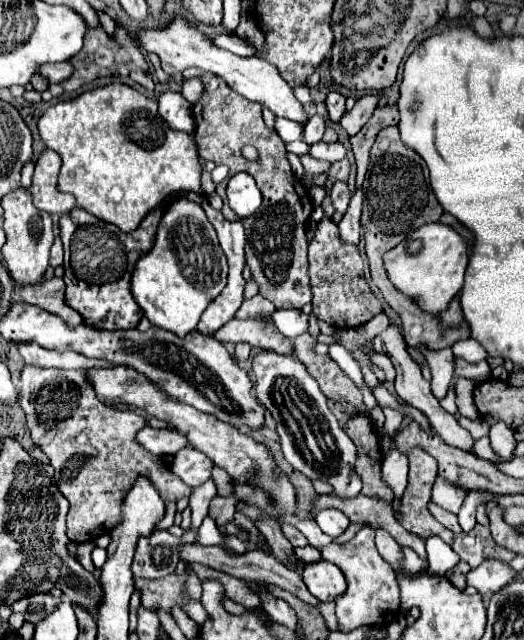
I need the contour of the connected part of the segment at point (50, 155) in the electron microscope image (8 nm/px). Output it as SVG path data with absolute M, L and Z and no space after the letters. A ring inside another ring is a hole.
M43 149L41 157L35 163L31 193L35 207L51 215L63 215L75 207L75 197L71 197L69 193L59 193L57 189L59 169L61 157L53 149Z

